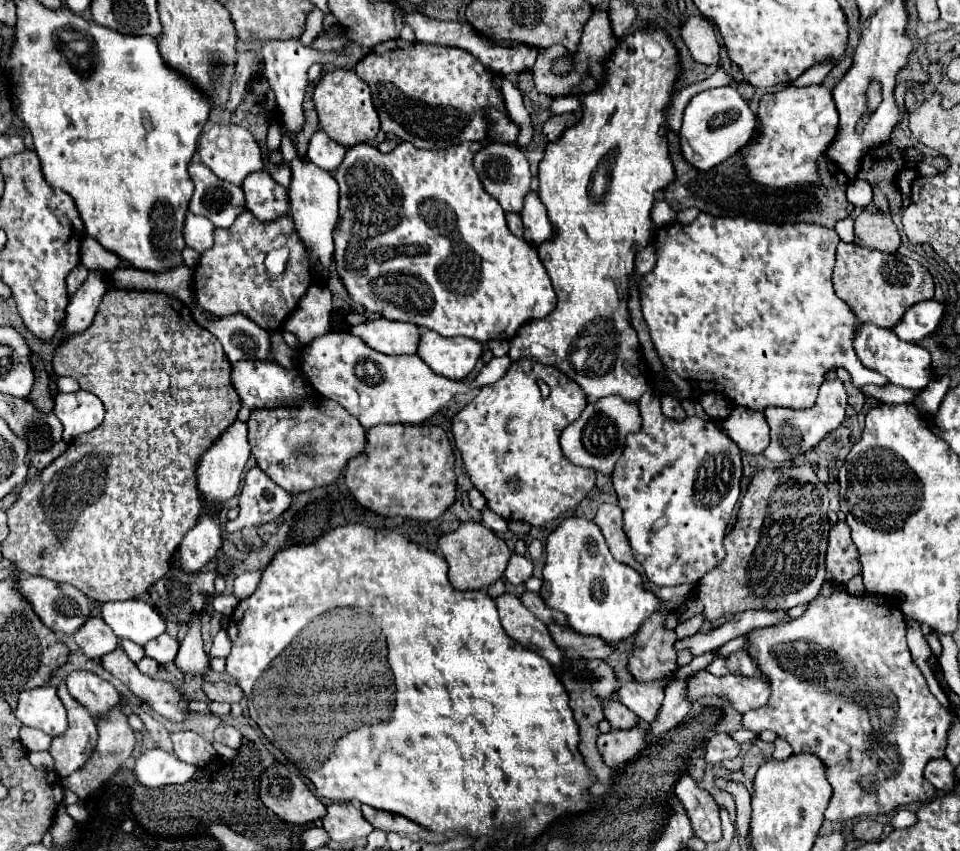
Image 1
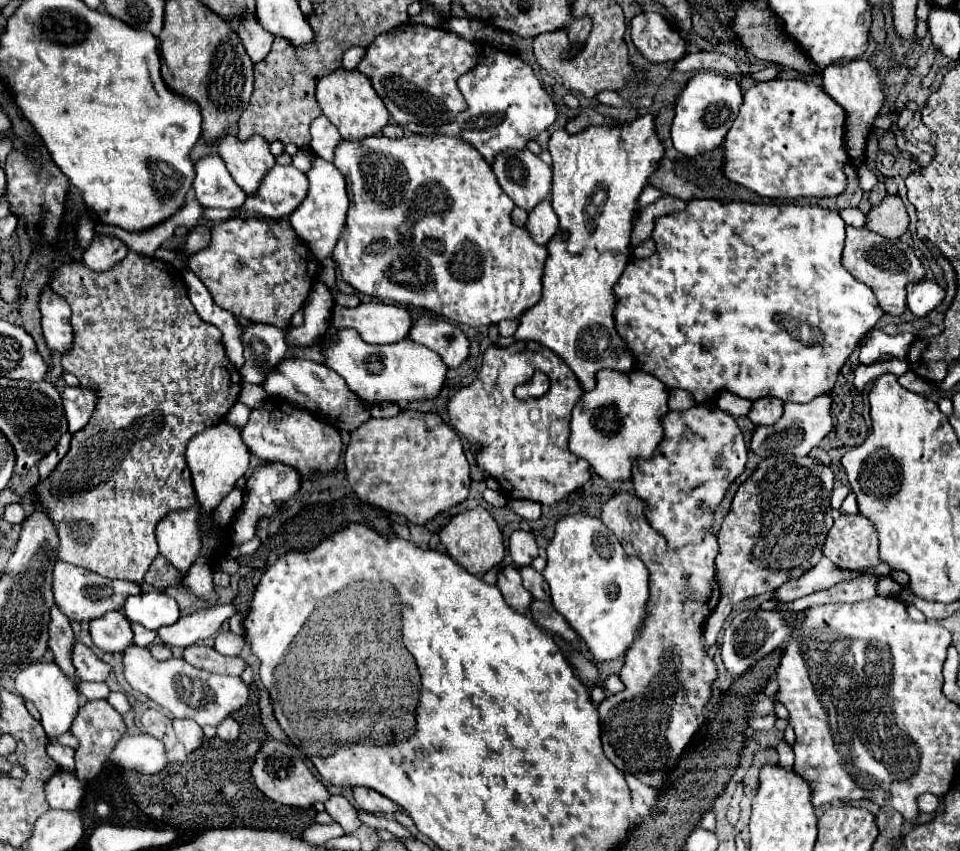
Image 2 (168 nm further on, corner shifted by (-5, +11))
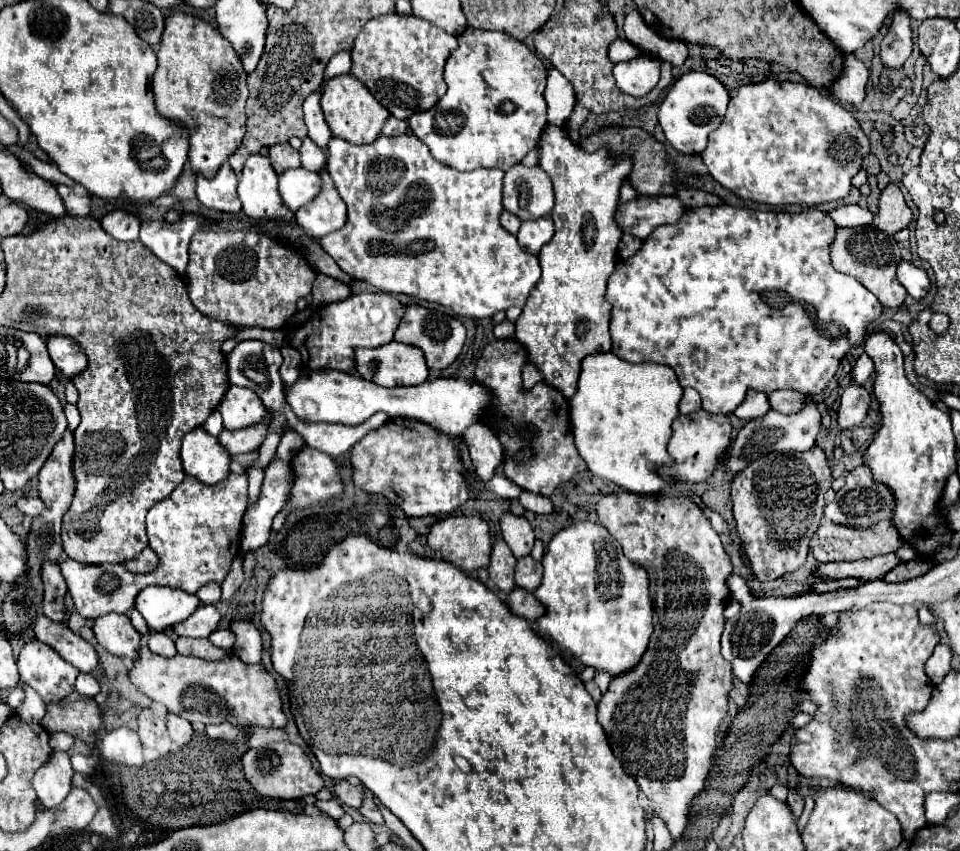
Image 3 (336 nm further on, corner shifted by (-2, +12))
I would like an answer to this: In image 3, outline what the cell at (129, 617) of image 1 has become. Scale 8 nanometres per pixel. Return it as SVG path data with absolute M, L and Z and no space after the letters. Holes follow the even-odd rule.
M150 586L146 590L142 590L136 596L136 604L134 608L144 616L144 620L148 622L148 626L156 632L164 632L166 628L170 628L172 624L178 624L182 620L186 620L196 608L198 608L198 598L190 596L182 590L170 590L168 586Z

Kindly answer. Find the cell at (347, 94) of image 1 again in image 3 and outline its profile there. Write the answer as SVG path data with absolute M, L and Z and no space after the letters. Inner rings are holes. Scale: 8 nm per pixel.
M342 74L326 80L320 104L332 134L352 144L374 142L380 136L386 118L390 116L390 112L384 110L384 106L380 106L380 102L370 94L370 90L366 90L366 86L362 86L362 82L358 82L358 78L354 78L352 74Z

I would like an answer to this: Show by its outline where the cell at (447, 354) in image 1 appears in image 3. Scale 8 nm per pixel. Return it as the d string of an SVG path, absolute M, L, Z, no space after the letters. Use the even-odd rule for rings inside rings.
M408 306L406 312L404 312L404 318L402 318L402 322L400 322L400 326L394 334L394 340L422 348L428 366L432 370L444 370L462 352L462 346L464 346L464 340L466 340L466 328L462 326L462 322L458 322L456 318L446 316L442 312L428 310L428 308L422 308L422 306Z

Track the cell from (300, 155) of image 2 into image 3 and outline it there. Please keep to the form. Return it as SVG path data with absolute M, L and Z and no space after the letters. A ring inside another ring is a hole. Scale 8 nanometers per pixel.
M304 138L302 148L300 148L300 160L302 160L302 166L306 170L318 172L326 162L326 154L310 138Z

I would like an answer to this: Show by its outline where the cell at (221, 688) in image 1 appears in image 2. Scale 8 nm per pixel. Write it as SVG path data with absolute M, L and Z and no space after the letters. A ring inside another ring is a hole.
M205 645L185 647L183 659L203 671L219 673L219 675L241 675L245 669L245 661L241 657L225 657L217 653L213 647L205 647Z

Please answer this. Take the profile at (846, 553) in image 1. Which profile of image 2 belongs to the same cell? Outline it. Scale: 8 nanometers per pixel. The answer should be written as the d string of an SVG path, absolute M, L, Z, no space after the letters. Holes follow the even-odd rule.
M839 515L827 533L823 555L843 569L877 567L881 563L877 529L863 515Z

